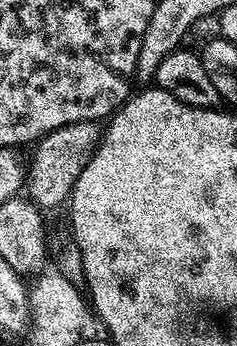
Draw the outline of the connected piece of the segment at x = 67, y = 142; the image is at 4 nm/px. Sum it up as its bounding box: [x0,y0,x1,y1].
[27,121,103,211]

